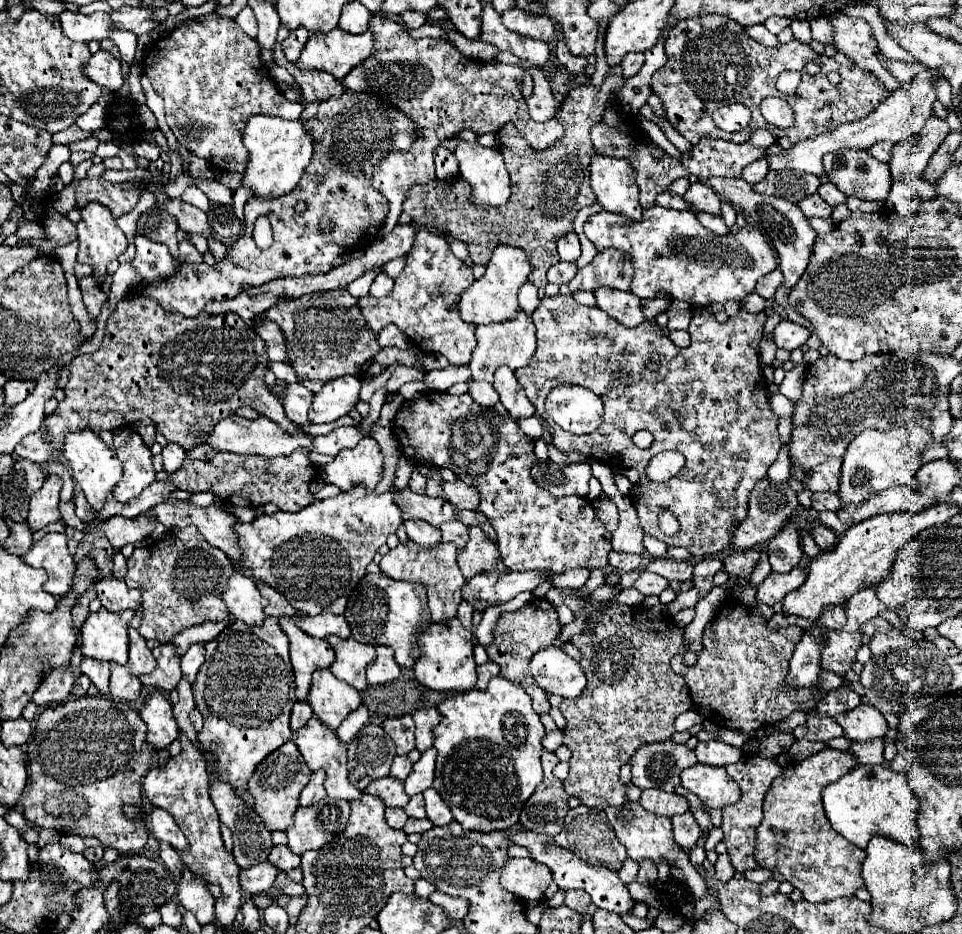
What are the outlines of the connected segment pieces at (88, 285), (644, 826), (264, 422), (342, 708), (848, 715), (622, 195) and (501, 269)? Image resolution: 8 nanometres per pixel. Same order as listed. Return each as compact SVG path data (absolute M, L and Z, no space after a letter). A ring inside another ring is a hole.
M83 277L79 279L79 287L83 291L83 301L87 305L87 311L97 319L101 305L105 303L107 295L101 291L101 287L97 285L97 281L93 277Z
M625 803L621 807L609 807L605 809L607 821L613 827L619 843L627 849L627 855L631 859L635 859L637 863L641 863L643 859L653 859L657 861L667 861L669 865L675 865L679 869L683 869L684 886L695 899L700 899L706 893L706 885L704 879L697 872L695 867L689 863L687 853L675 843L673 839L673 827L671 827L671 819L669 817L659 817L655 813L649 813L647 809L641 807L641 803Z
M227 417L223 421L219 421L213 429L213 433L209 437L205 437L203 443L209 443L211 447L219 449L219 451L231 451L231 453L239 453L239 455L263 455L263 457L277 457L277 455L289 455L295 449L307 449L309 451L309 459L317 465L323 467L333 461L334 457L329 455L321 455L315 451L313 441L307 435L291 435L285 433L285 429L281 429L275 421L269 421L267 417L257 417L253 421L249 419L241 419L241 417Z
M317 669L313 673L307 703L311 705L315 717L335 731L341 721L361 705L361 695L351 685L333 677L329 669Z
M861 703L855 709L837 715L835 721L843 727L843 733L849 741L867 741L873 737L885 737L889 731L885 717L867 703Z
M595 153L591 161L591 189L607 211L625 213L635 221L641 219L643 207L639 205L635 169L629 159Z
M499 245L493 251L493 257L485 269L485 275L471 283L461 295L459 295L459 313L461 319L465 319L471 325L489 325L489 323L501 323L507 319L513 319L517 315L519 303L517 303L517 291L523 283L527 283L527 277L531 273L531 265L527 261L527 255L517 247L505 247Z

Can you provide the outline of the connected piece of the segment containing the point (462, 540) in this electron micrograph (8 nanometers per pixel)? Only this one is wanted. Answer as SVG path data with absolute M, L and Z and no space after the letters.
M447 521L443 525L439 525L441 533L443 533L443 541L451 541L455 543L459 549L467 543L469 539L469 533L467 533L467 527L459 521Z

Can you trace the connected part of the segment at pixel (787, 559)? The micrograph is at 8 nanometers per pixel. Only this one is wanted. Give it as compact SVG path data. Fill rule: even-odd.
M787 523L783 531L779 531L767 545L769 549L769 563L777 573L789 573L793 567L799 565L803 555L801 551L801 535L795 523Z

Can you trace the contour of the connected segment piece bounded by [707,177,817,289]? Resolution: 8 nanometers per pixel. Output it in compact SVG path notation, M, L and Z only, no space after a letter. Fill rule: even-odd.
M711 177L707 183L713 187L715 193L719 193L719 197L731 201L751 223L759 223L761 227L765 227L765 233L773 241L773 245L777 249L777 255L779 255L779 267L785 275L783 283L785 283L787 289L791 289L799 281L799 277L803 275L803 271L809 263L811 247L813 247L815 237L817 237L817 231L811 227L809 219L803 217L799 205L791 203L791 201L785 201L785 199L773 199L773 197L767 197L767 195L759 195L751 189L751 185L747 185L741 179Z

